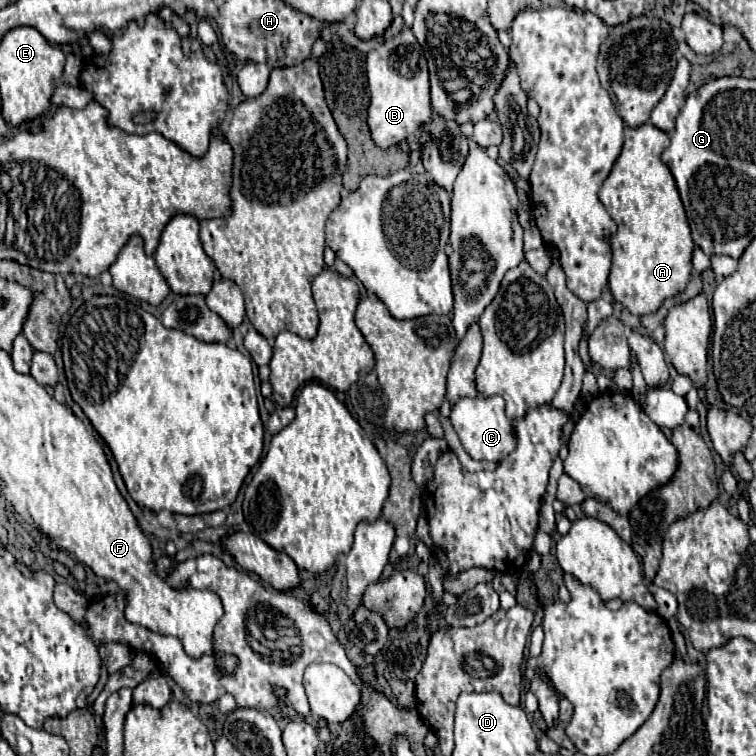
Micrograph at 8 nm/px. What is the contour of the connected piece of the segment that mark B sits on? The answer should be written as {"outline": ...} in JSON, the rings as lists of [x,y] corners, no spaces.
{"outline":[[[403,29],[397,37],[385,41],[379,49],[367,55],[367,81],[371,91],[369,105],[369,129],[373,141],[387,149],[401,143],[407,135],[419,131],[431,119],[429,101],[429,73],[421,45],[417,43],[411,29]]]}

